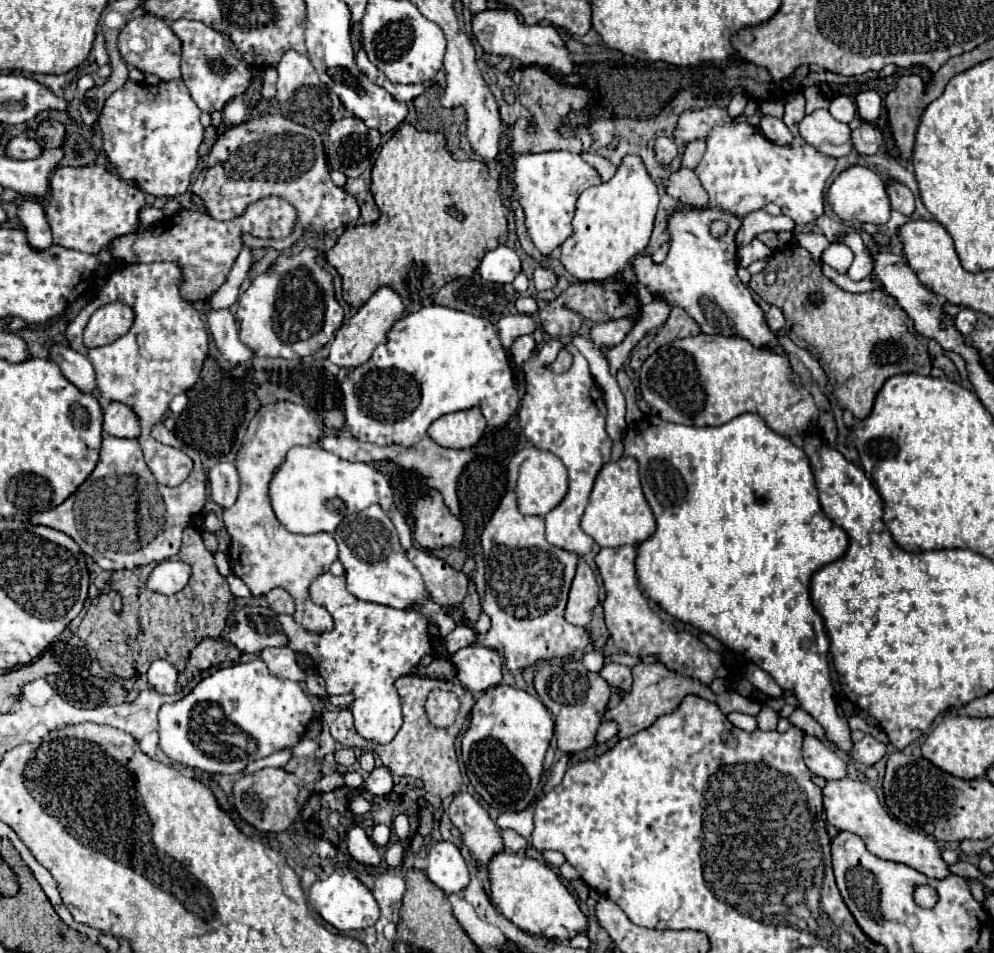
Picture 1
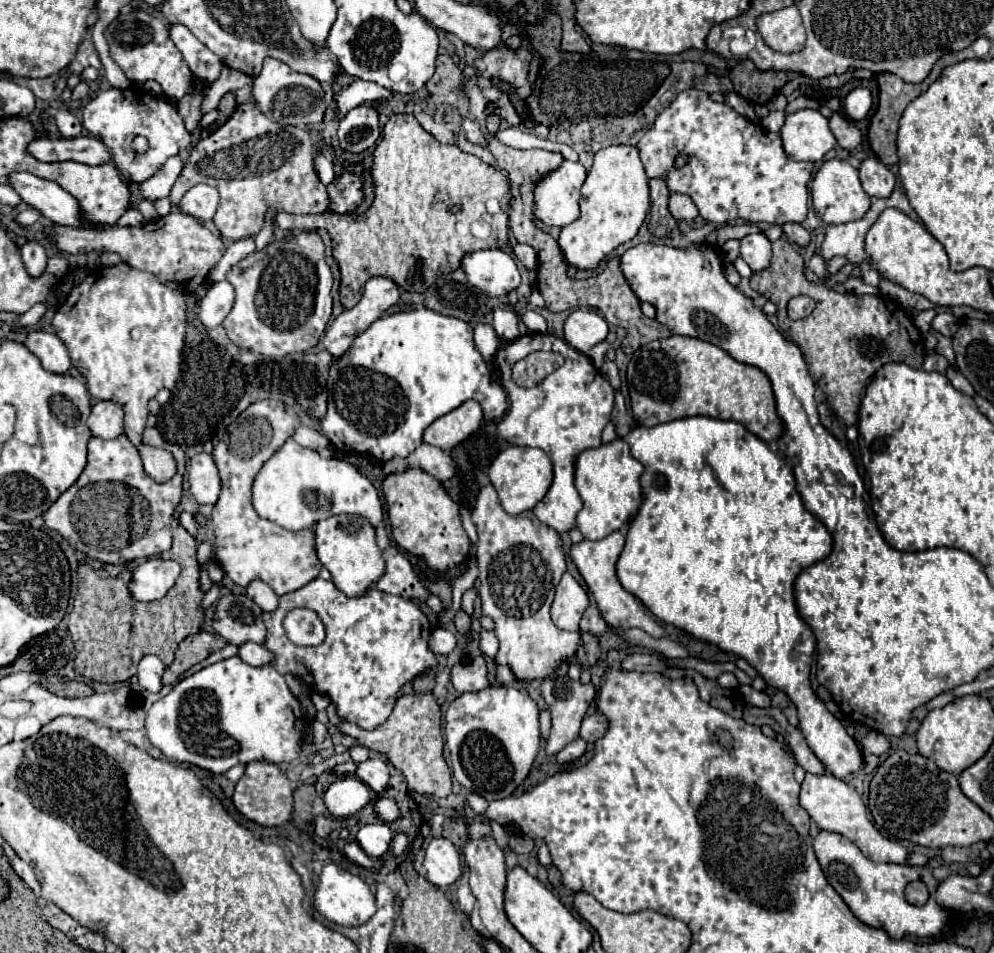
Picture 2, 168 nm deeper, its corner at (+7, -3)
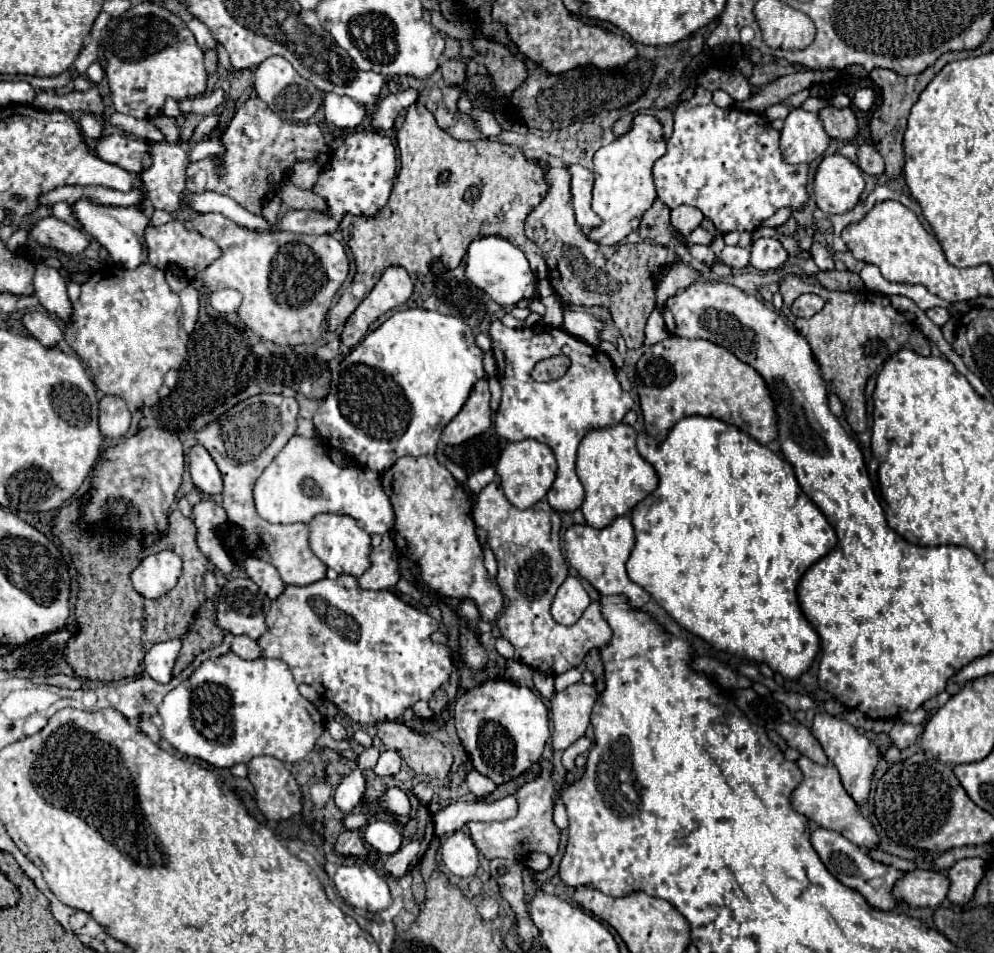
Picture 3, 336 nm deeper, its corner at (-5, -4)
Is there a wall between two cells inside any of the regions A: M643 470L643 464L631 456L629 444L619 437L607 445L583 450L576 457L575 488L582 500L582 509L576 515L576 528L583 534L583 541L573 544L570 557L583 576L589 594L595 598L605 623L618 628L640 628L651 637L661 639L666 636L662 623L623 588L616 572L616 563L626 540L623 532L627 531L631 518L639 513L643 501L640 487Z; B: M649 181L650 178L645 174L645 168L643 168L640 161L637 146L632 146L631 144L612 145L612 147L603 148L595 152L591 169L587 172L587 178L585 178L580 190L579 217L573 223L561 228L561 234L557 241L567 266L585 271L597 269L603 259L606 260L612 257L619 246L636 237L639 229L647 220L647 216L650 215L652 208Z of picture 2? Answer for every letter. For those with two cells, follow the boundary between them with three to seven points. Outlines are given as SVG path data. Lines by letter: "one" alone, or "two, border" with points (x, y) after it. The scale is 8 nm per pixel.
A: two, border (623, 531), (615, 530), (598, 540), (583, 538)
B: one

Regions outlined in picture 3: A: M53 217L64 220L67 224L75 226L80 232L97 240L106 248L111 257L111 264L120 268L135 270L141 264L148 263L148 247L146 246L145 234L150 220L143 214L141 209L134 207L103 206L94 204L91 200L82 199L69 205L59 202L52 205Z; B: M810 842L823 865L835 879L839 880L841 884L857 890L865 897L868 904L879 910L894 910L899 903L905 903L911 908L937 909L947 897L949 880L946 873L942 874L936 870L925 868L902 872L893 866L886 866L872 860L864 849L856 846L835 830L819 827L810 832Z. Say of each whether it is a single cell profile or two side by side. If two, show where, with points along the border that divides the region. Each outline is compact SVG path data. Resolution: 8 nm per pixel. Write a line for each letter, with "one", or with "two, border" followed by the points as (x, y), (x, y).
A: two, border (72, 205), (71, 208), (74, 216), (85, 232)
B: two, border (904, 873), (894, 882), (890, 890), (890, 895), (898, 903)

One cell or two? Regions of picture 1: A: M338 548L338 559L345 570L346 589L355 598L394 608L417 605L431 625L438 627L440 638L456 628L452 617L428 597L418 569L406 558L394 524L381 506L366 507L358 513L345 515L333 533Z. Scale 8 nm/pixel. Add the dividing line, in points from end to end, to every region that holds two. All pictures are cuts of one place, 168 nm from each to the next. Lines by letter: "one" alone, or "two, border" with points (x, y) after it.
A: one

